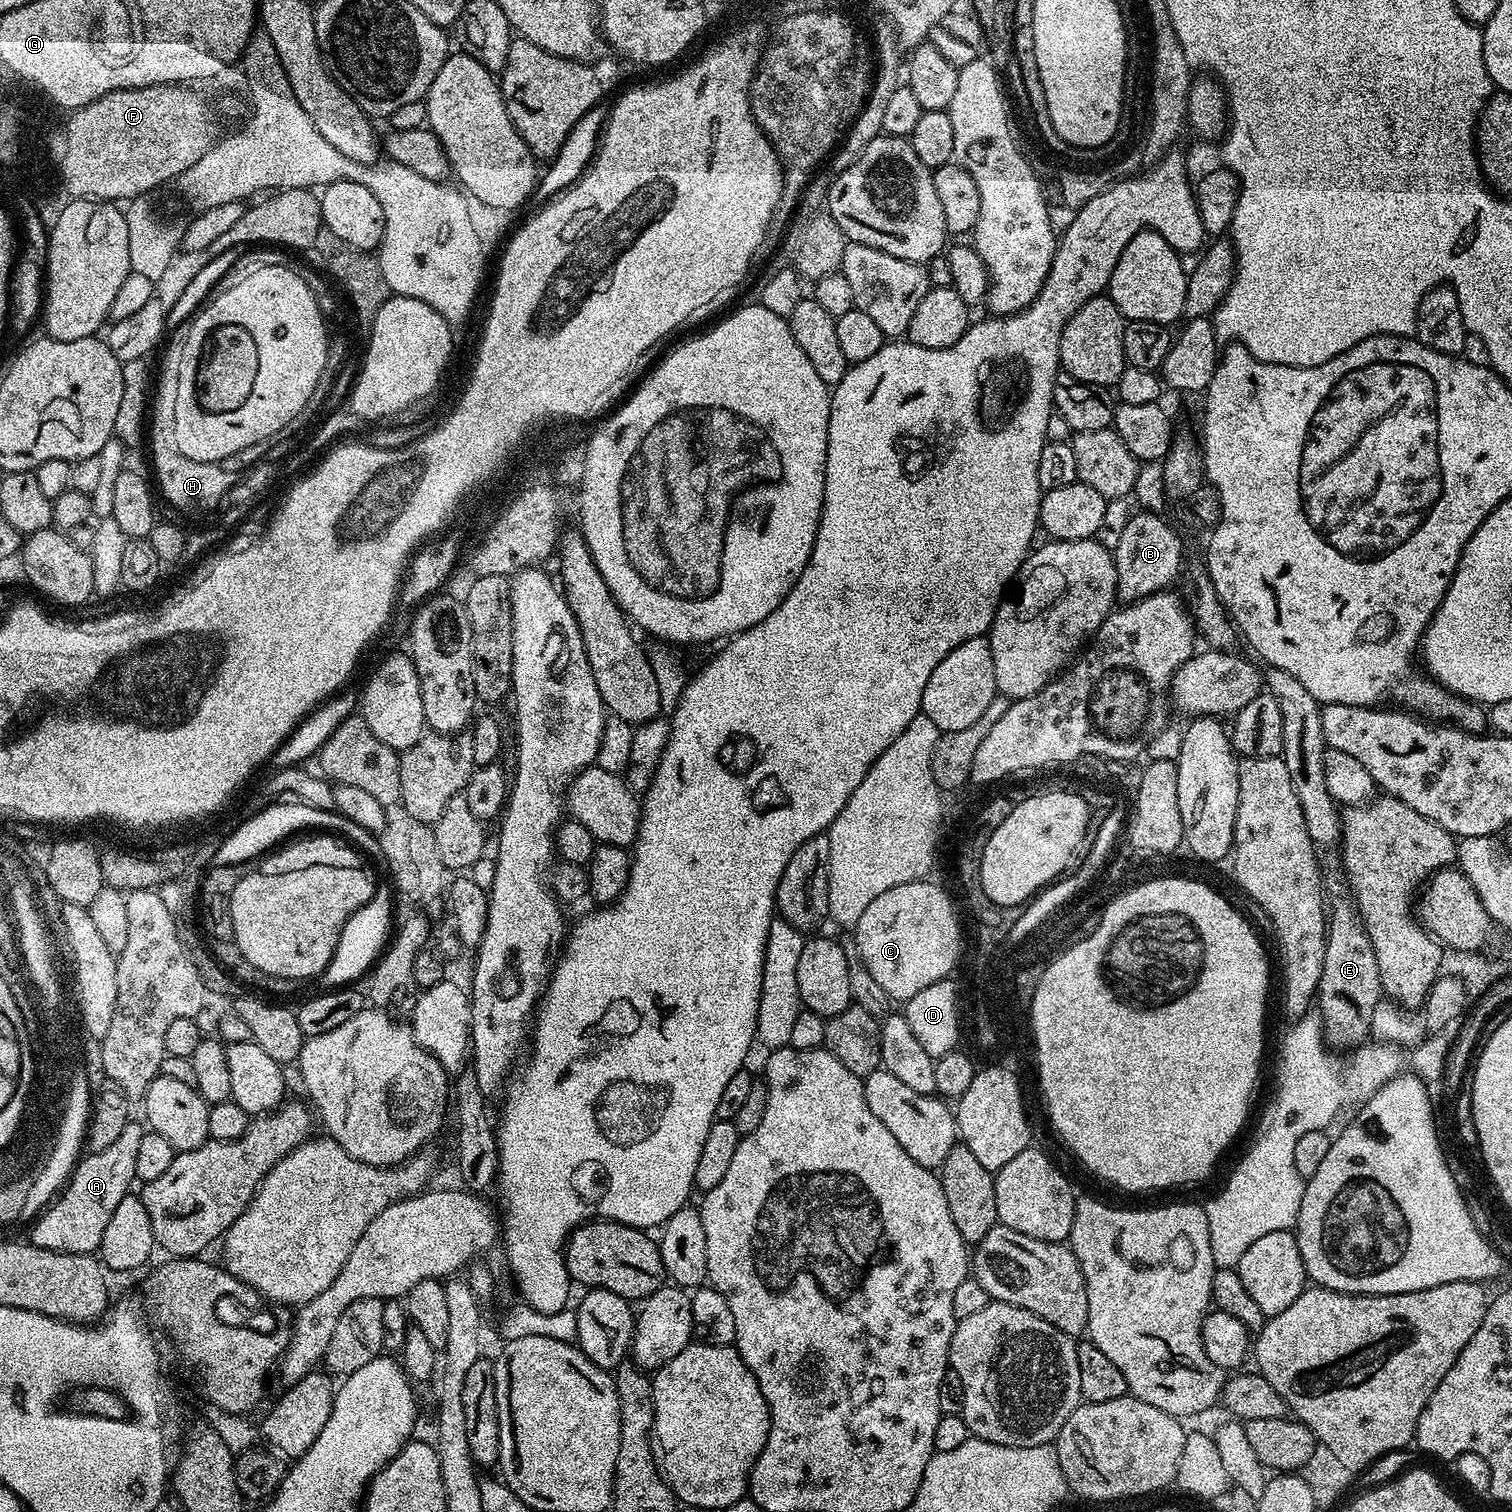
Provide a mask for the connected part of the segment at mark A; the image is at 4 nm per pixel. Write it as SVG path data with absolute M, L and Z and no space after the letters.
M130 1122L126 1130L122 1130L122 1135L111 1146L106 1146L106 1150L88 1152L75 1165L63 1191L36 1216L30 1243L55 1252L92 1254L99 1249L110 1214L118 1210L118 1202L129 1195L131 1188L128 1187L136 1180L134 1165L138 1162L138 1145L146 1131L145 1125L140 1124Z

